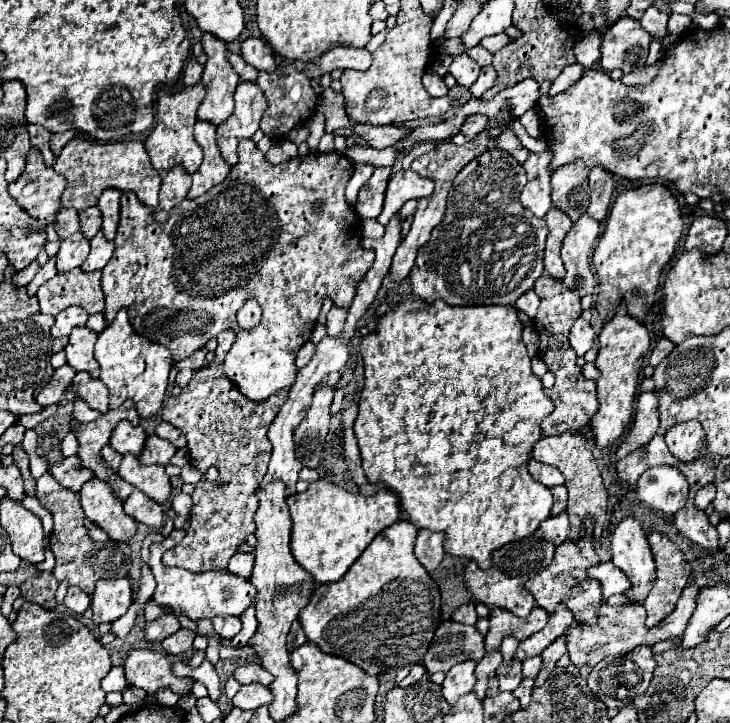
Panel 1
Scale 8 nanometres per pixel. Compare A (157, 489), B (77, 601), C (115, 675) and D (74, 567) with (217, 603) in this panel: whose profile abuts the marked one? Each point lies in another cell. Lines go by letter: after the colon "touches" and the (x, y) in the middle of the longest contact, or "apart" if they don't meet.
A: apart
B: apart
C: apart
D: apart

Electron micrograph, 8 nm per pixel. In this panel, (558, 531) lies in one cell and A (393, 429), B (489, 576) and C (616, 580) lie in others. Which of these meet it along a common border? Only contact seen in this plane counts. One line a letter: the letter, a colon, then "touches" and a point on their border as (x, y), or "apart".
A: touches (541, 522)
B: touches (545, 539)
C: apart

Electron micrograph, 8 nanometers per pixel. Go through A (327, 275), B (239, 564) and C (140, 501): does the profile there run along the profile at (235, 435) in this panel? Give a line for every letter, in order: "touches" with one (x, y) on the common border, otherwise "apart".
A: touches (243, 392)
B: touches (230, 557)
C: apart

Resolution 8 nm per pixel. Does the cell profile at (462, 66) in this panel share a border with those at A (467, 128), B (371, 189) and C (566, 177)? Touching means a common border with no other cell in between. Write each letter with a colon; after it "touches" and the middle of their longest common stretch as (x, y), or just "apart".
A: apart
B: apart
C: apart

